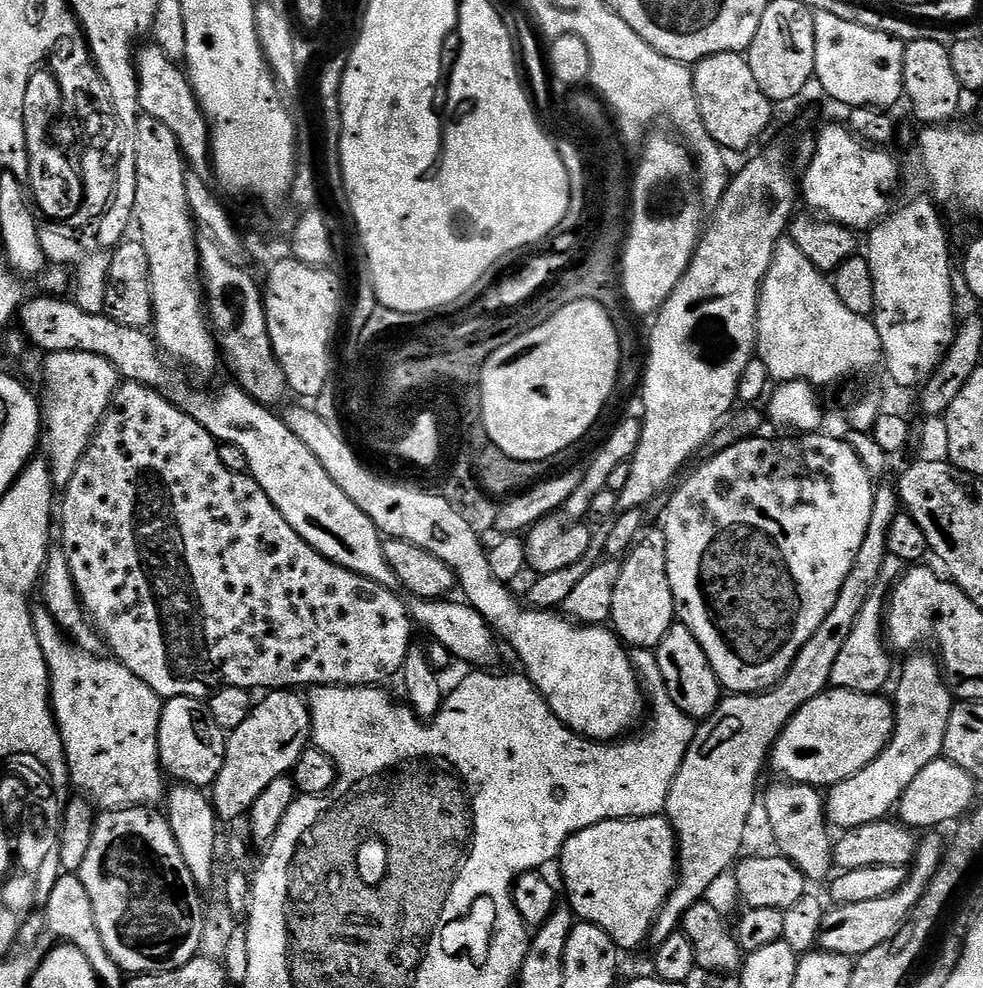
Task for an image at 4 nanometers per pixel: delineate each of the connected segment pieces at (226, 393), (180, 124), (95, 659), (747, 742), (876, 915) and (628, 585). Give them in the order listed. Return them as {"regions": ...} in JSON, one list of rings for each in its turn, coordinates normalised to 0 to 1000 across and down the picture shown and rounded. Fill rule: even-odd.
{"regions":[[[[53,298],[44,299],[37,300],[34,304],[25,303],[18,313],[21,332],[19,335],[26,341],[30,349],[38,348],[45,358],[83,355],[102,359],[114,367],[127,386],[135,389],[146,389],[150,393],[158,393],[160,397],[168,398],[176,409],[181,410],[186,417],[191,417],[220,446],[240,449],[242,455],[246,455],[246,460],[250,460],[251,477],[260,485],[262,492],[267,492],[267,496],[271,496],[275,508],[279,508],[279,512],[287,520],[287,524],[291,524],[291,528],[295,528],[295,532],[323,561],[328,561],[336,569],[340,569],[352,577],[385,589],[390,595],[402,596],[404,594],[405,588],[401,577],[393,569],[391,547],[386,536],[380,532],[380,528],[376,528],[376,524],[372,524],[372,520],[368,520],[368,516],[364,516],[364,512],[360,512],[360,508],[356,508],[356,504],[352,504],[352,500],[348,500],[348,496],[344,496],[344,488],[340,488],[340,484],[336,484],[336,480],[332,480],[328,468],[323,468],[323,464],[319,464],[319,460],[315,460],[314,453],[307,448],[307,443],[303,443],[299,439],[299,435],[295,435],[295,431],[291,431],[289,424],[282,418],[280,421],[277,418],[280,416],[274,410],[263,409],[261,405],[250,400],[243,391],[224,393],[221,397],[195,397],[194,391],[189,386],[178,385],[175,382],[174,374],[167,369],[169,367],[168,361],[158,343],[150,335],[124,330],[113,324],[108,318],[92,318],[87,314],[83,314],[72,303],[57,304],[61,302]]],[[[151,43],[136,57],[136,70],[140,89],[142,112],[153,119],[161,119],[161,123],[171,129],[181,140],[181,148],[185,152],[190,169],[201,177],[211,179],[214,174],[214,139],[212,124],[203,105],[191,82],[188,70],[180,62],[169,59],[165,51],[157,43]]],[[[53,557],[53,558],[50,558],[50,560],[49,560],[49,570],[48,570],[48,571],[46,571],[46,572],[45,572],[45,578],[44,578],[44,580],[43,580],[43,599],[44,599],[44,595],[45,595],[45,611],[46,611],[46,612],[45,612],[45,611],[41,611],[41,612],[40,612],[40,611],[39,611],[39,610],[38,610],[38,611],[37,611],[37,612],[36,612],[36,614],[34,614],[34,616],[33,616],[33,629],[34,629],[34,630],[35,630],[35,642],[39,642],[39,654],[43,654],[43,658],[44,658],[44,659],[45,659],[45,669],[46,669],[46,670],[47,670],[47,674],[48,674],[48,675],[49,675],[49,691],[50,691],[50,693],[51,693],[51,699],[52,699],[52,702],[53,702],[53,712],[52,712],[52,715],[53,715],[53,722],[55,722],[55,723],[56,723],[56,725],[57,725],[57,733],[58,733],[58,735],[60,735],[60,741],[61,741],[61,746],[63,746],[63,747],[64,747],[64,755],[65,755],[65,762],[67,762],[67,763],[68,763],[68,771],[69,771],[69,781],[70,781],[70,790],[71,790],[71,791],[72,791],[72,795],[73,795],[73,796],[74,796],[74,797],[75,797],[75,798],[77,798],[77,797],[79,797],[79,798],[81,798],[81,799],[82,799],[82,800],[80,800],[80,801],[81,801],[81,802],[82,802],[82,803],[83,803],[83,804],[84,804],[84,805],[85,805],[85,806],[86,806],[86,807],[89,807],[89,809],[90,809],[90,810],[91,810],[91,811],[93,811],[93,813],[94,813],[94,814],[95,814],[95,815],[97,815],[97,817],[98,817],[98,818],[99,818],[99,819],[102,819],[102,820],[117,820],[117,819],[120,819],[120,818],[140,818],[140,817],[143,817],[143,816],[155,816],[155,815],[158,815],[158,813],[157,813],[157,812],[158,812],[158,810],[161,810],[161,809],[163,809],[163,811],[164,811],[164,810],[165,810],[165,809],[166,809],[166,806],[167,806],[167,795],[166,795],[166,796],[165,796],[165,787],[166,787],[166,788],[167,788],[167,783],[166,783],[166,780],[165,780],[165,778],[164,778],[164,776],[163,776],[163,765],[162,765],[162,764],[161,764],[161,762],[160,762],[160,761],[161,761],[161,755],[160,755],[160,743],[161,743],[161,735],[162,735],[162,734],[163,734],[163,724],[164,724],[164,723],[165,723],[165,719],[166,719],[166,718],[167,718],[167,714],[166,714],[166,712],[165,712],[165,706],[164,706],[164,705],[163,705],[163,703],[162,703],[162,702],[160,702],[160,701],[159,701],[159,700],[158,700],[158,699],[157,699],[157,698],[153,698],[153,694],[149,694],[149,690],[144,690],[144,686],[140,686],[140,685],[139,685],[139,684],[137,684],[137,683],[136,683],[136,682],[132,682],[132,678],[128,678],[128,674],[124,674],[124,673],[123,673],[123,672],[122,672],[122,669],[121,669],[121,668],[119,668],[119,667],[117,667],[117,666],[109,666],[109,667],[110,667],[110,668],[105,668],[105,666],[104,666],[104,665],[102,665],[102,664],[93,664],[93,662],[92,662],[92,661],[90,661],[90,660],[94,660],[94,659],[96,659],[96,658],[97,658],[97,656],[98,656],[98,655],[100,655],[100,654],[101,654],[101,655],[103,655],[103,652],[104,652],[104,649],[103,649],[103,647],[102,647],[102,645],[101,645],[101,643],[99,643],[99,641],[98,641],[98,640],[97,640],[97,639],[96,639],[96,637],[95,637],[95,635],[94,635],[94,633],[93,633],[93,631],[90,631],[90,630],[87,630],[87,620],[86,620],[86,618],[85,618],[85,616],[84,616],[84,614],[83,614],[83,612],[82,612],[82,609],[81,609],[81,605],[80,605],[80,603],[78,603],[78,602],[77,602],[77,594],[76,594],[76,593],[75,593],[75,589],[74,589],[74,588],[73,588],[73,587],[72,587],[72,586],[71,586],[71,584],[69,584],[69,565],[68,565],[68,563],[66,563],[66,562],[65,562],[65,560],[64,560],[64,558],[61,558],[61,557]],[[60,631],[61,631],[61,632],[62,632],[62,634],[63,634],[63,635],[65,635],[65,636],[69,636],[69,640],[70,640],[70,642],[71,642],[71,643],[73,643],[73,644],[74,644],[74,646],[75,646],[75,647],[77,647],[77,648],[78,648],[78,650],[79,650],[79,651],[81,651],[81,652],[82,652],[82,654],[83,654],[83,655],[85,655],[85,656],[86,656],[86,658],[87,658],[87,659],[90,659],[90,660],[84,660],[84,658],[83,658],[83,657],[81,657],[81,656],[76,656],[76,654],[75,654],[75,653],[73,653],[73,652],[72,652],[72,650],[71,650],[71,649],[69,649],[69,648],[68,648],[68,646],[67,646],[67,645],[65,645],[65,640],[64,640],[64,638],[63,638],[63,637],[61,637],[61,632],[60,632]]],[[[897,492],[891,494],[889,512],[885,520],[885,532],[881,532],[881,545],[873,557],[873,565],[869,565],[869,573],[865,573],[865,581],[861,581],[861,589],[857,589],[857,597],[852,597],[852,605],[848,613],[844,613],[844,621],[832,634],[832,638],[822,647],[820,654],[810,663],[802,681],[790,692],[776,700],[759,700],[741,702],[732,713],[720,724],[720,728],[709,736],[706,751],[702,751],[702,759],[698,759],[698,767],[694,767],[694,775],[682,796],[678,825],[688,841],[688,857],[690,859],[690,886],[684,903],[680,906],[667,932],[663,934],[661,951],[664,956],[678,953],[682,945],[686,945],[694,935],[696,923],[702,921],[712,911],[721,906],[720,902],[728,895],[728,890],[737,882],[744,880],[754,869],[753,861],[757,858],[757,845],[761,842],[761,829],[765,826],[765,817],[770,817],[769,793],[773,789],[773,780],[782,772],[785,756],[793,745],[793,740],[832,702],[836,702],[846,691],[848,670],[852,670],[852,662],[857,662],[857,654],[861,654],[861,646],[865,646],[865,638],[869,638],[869,630],[873,630],[873,621],[881,605],[891,592],[893,581],[897,581],[897,573],[903,561],[903,541],[905,528],[917,517],[918,511],[913,499]]],[[[952,844],[941,846],[944,847],[941,850],[939,847],[935,851],[932,869],[927,876],[923,889],[920,890],[919,897],[909,901],[909,905],[901,905],[901,909],[889,909],[889,913],[851,915],[839,922],[834,944],[830,949],[833,963],[874,970],[889,962],[889,957],[897,957],[897,953],[905,953],[905,949],[914,945],[916,938],[924,932],[924,926],[930,921],[930,917],[934,917],[938,905],[942,905],[960,867],[961,851],[959,849],[956,851]]],[[[660,533],[634,564],[629,593],[625,593],[622,635],[640,657],[666,658],[689,631],[688,610],[682,597],[674,533]]]]}

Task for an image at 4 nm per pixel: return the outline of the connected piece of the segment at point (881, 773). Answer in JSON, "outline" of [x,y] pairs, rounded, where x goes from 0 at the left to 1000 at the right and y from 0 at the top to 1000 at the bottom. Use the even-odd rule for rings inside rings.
{"outline":[[[928,662],[921,667],[925,668],[921,670],[920,677],[917,680],[915,677],[914,687],[910,689],[910,692],[913,691],[911,704],[909,703],[911,734],[909,735],[907,749],[899,756],[897,763],[893,763],[893,767],[889,767],[885,771],[885,775],[881,775],[876,781],[869,783],[863,789],[852,791],[841,799],[840,825],[843,835],[850,837],[851,834],[855,840],[862,840],[900,829],[906,823],[903,821],[906,818],[908,821],[915,815],[918,804],[922,804],[926,791],[930,791],[930,787],[934,787],[934,783],[938,783],[938,779],[942,779],[942,775],[946,775],[946,771],[957,768],[962,751],[962,735],[966,735],[970,705],[960,688],[960,681],[953,665],[951,663],[932,663],[936,662]]]}

